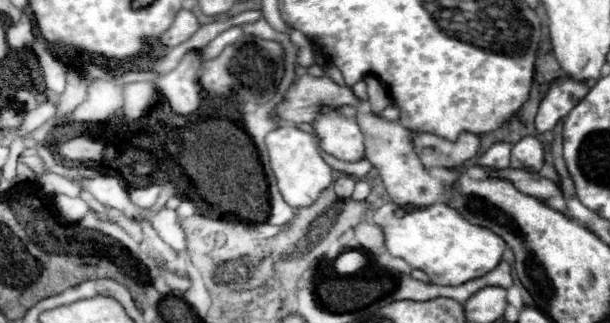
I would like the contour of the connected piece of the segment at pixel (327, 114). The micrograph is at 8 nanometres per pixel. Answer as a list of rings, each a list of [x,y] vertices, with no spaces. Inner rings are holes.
[[[322,108],[322,114],[314,120],[316,136],[320,148],[342,160],[342,162],[358,162],[364,158],[364,136],[356,122],[350,118],[342,118],[334,108]]]

